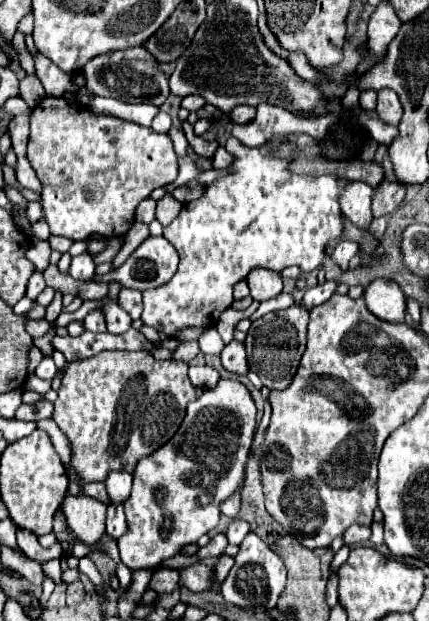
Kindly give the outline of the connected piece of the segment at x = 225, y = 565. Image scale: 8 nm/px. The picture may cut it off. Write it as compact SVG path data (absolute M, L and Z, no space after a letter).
M220 555L216 567L214 567L214 581L216 581L216 587L220 587L220 583L226 579L230 567L234 565L234 557L230 555Z

